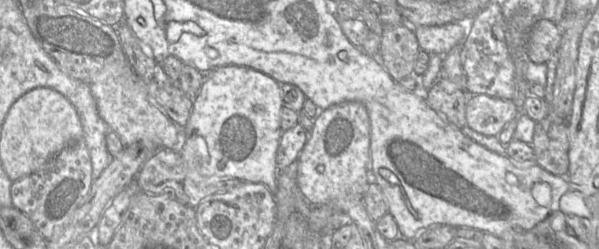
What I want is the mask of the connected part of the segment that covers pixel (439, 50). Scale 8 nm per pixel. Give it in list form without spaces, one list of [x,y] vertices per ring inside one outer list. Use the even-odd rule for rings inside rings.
[[[473,16],[457,22],[437,26],[421,26],[414,29],[421,51],[446,55],[454,47],[463,45],[471,32]]]

